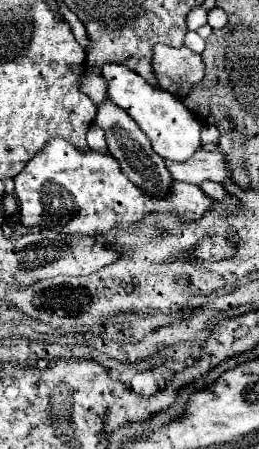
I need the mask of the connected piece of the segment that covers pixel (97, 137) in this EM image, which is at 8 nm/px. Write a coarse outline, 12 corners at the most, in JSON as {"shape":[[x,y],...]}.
{"shape":[[98,125],[88,131],[88,145],[96,151],[106,151],[104,131]]}

